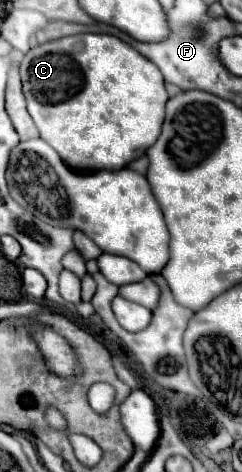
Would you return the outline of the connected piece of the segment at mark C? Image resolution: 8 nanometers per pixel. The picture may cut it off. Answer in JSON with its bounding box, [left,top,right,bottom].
[20,33,168,171]

